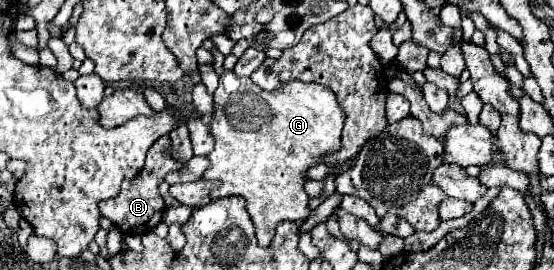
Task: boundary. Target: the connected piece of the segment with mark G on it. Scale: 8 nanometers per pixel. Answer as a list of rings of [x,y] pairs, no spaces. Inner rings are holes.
[[[224,71],[220,75],[220,85],[214,93],[214,103],[216,103],[216,109],[214,109],[214,117],[212,117],[212,123],[210,123],[210,131],[214,135],[214,149],[208,153],[208,159],[210,159],[210,167],[206,169],[204,173],[204,179],[218,179],[222,181],[220,189],[212,191],[212,199],[220,199],[220,197],[228,197],[228,195],[240,195],[246,199],[246,209],[248,209],[248,215],[254,223],[254,229],[256,229],[256,239],[258,239],[258,245],[262,247],[268,247],[272,243],[272,237],[276,233],[276,227],[278,223],[282,221],[304,221],[312,215],[312,209],[308,207],[308,193],[304,191],[304,185],[306,185],[306,171],[316,165],[318,161],[322,161],[326,155],[330,153],[336,153],[340,149],[340,135],[342,135],[342,109],[338,107],[338,101],[336,101],[336,95],[328,89],[328,87],[322,87],[318,83],[302,83],[298,79],[290,81],[288,85],[284,85],[284,89],[280,91],[274,91],[274,93],[268,93],[264,89],[260,89],[258,85],[254,85],[250,81],[250,77],[236,77],[234,71]]]

